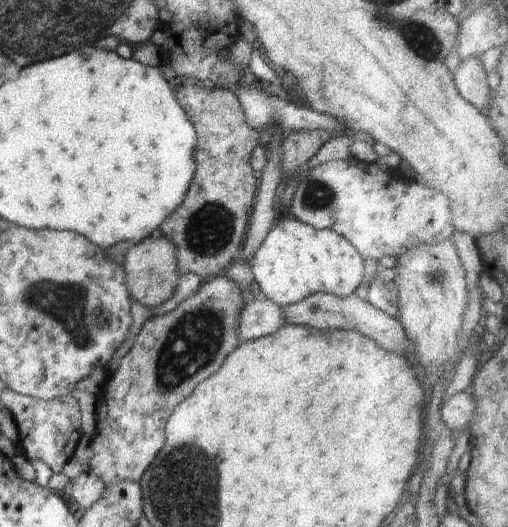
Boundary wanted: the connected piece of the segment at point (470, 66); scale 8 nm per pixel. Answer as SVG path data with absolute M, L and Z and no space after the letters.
M479 58L461 60L459 66L453 70L453 80L455 80L457 92L475 108L487 108L489 102L492 102L492 94L489 96L489 86L487 86L487 76Z

